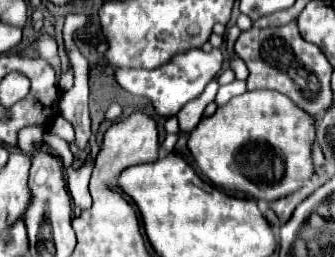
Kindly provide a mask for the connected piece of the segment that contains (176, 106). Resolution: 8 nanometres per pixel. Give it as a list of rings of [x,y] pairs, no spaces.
[[[193,48],[187,54],[176,54],[165,65],[154,70],[146,69],[117,69],[115,79],[127,92],[145,96],[153,102],[155,112],[163,118],[175,116],[189,100],[197,98],[203,88],[221,72],[223,66],[223,54],[219,48],[213,48],[211,52],[203,52],[201,48]]]

